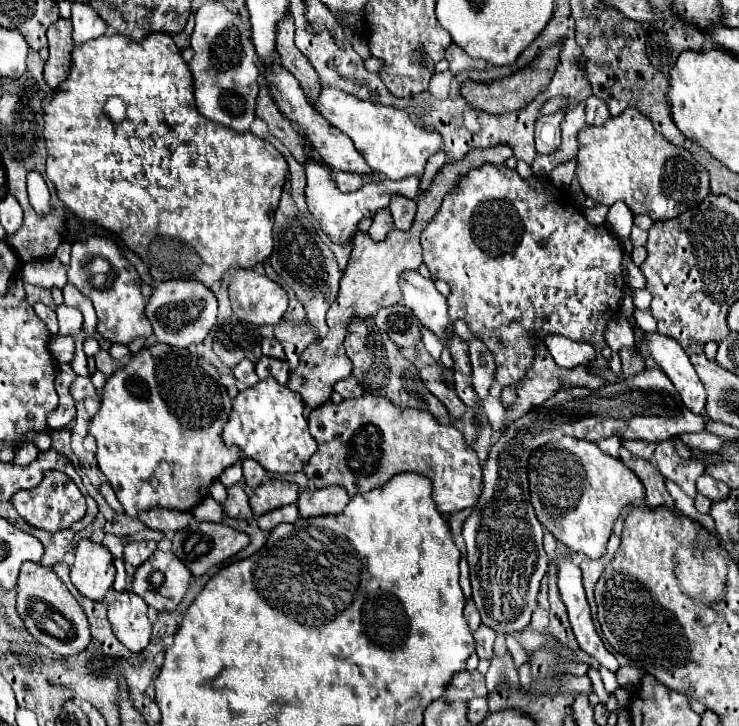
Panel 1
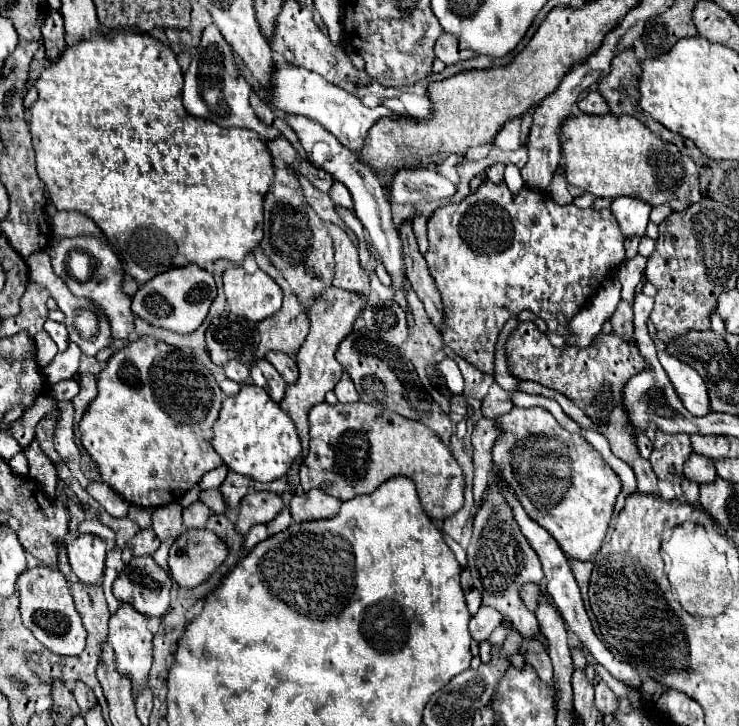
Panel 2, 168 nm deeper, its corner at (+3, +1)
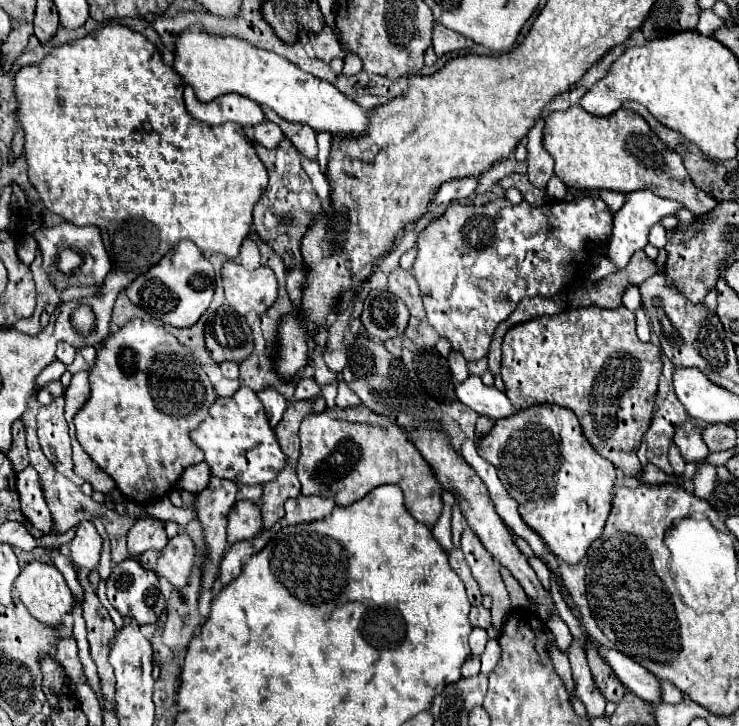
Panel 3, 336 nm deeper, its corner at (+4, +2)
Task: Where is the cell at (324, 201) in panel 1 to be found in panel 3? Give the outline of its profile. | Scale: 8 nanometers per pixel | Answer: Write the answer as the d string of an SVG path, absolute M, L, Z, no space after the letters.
M464 178L464 180L450 180L446 184L442 184L434 198L432 198L432 206L438 206L438 204L450 204L454 200L460 200L460 198L466 198L470 196L472 192L476 190L476 178Z

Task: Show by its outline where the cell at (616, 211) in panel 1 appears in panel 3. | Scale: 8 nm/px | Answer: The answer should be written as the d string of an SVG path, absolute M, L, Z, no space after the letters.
M638 190L638 192L630 192L626 194L626 202L624 206L614 214L614 234L612 234L612 240L610 240L610 246L606 250L606 258L610 262L616 264L616 270L622 270L628 266L632 254L636 250L642 250L648 240L648 230L662 218L662 216L670 216L674 214L682 204L674 202L674 200L668 200L668 198L660 198L648 190Z

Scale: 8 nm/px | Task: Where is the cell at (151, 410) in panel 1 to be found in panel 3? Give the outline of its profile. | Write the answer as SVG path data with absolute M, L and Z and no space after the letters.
M130 320L128 324L124 324L116 334L112 334L104 344L102 348L98 350L98 358L96 358L96 366L90 370L90 386L92 386L92 392L90 392L90 398L88 402L78 410L78 414L74 416L74 426L76 426L76 436L78 436L78 442L82 444L82 448L88 452L88 456L116 482L116 488L130 500L138 502L138 504L152 504L160 498L164 498L180 480L182 472L198 462L204 460L204 452L192 442L190 438L190 432L204 420L204 416L208 416L208 408L212 406L212 402L216 402L216 392L214 392L214 386L212 382L208 380L206 372L202 370L200 364L196 364L186 352L184 348L180 346L180 342L170 334L166 332L162 326L156 326L154 322L146 322L146 320Z

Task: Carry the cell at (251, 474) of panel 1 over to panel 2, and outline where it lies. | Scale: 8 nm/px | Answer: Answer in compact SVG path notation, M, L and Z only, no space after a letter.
M233 471L227 473L227 479L223 481L223 485L219 487L221 495L223 495L223 501L227 505L227 511L239 507L241 499L245 497L245 493L249 491L249 485L251 485L251 479L249 477L241 477Z

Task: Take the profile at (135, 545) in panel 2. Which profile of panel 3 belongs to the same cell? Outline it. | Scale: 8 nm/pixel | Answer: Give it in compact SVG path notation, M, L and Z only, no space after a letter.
M140 518L128 532L128 554L138 558L146 550L162 550L168 538L164 526L154 518Z

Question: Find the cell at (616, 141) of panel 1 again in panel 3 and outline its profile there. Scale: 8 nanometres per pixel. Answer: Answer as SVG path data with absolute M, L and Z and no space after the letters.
M572 106L564 112L552 112L546 116L546 130L544 130L544 148L554 156L554 174L568 186L568 188L576 188L576 190L614 190L614 192L636 192L636 190L652 190L656 196L660 198L670 198L670 200L678 200L680 204L684 204L692 214L702 216L708 214L714 206L716 200L712 200L712 196L706 196L706 192L702 192L700 188L696 188L692 184L692 180L688 178L686 166L682 156L668 148L652 130L650 126L636 114L628 112L628 110L616 110L610 116L594 116L588 114L584 108L580 106Z

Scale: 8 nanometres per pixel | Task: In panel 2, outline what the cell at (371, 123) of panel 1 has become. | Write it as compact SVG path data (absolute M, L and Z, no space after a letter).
M275 61L275 69L273 69L273 81L269 87L269 95L265 101L283 113L301 115L309 121L317 121L329 133L333 133L337 137L337 141L341 141L341 145L345 145L351 151L359 151L363 147L367 131L371 129L371 125L375 121L379 121L381 117L397 117L397 113L389 111L383 105L365 107L361 103L361 99L357 99L355 95L343 91L341 87L325 81L325 77L321 77L313 71L307 71L297 65L289 65L289 63L277 63L277 61Z

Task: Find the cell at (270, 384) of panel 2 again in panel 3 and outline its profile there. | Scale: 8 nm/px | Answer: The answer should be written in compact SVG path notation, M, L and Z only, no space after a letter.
M268 386L268 388L264 388L264 390L258 392L258 398L262 400L262 404L264 404L266 412L268 412L270 424L276 426L276 424L282 420L282 412L284 412L284 408L286 408L284 396L282 396L276 388Z

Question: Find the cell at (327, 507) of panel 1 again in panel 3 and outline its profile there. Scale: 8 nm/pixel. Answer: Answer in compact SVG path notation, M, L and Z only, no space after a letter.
M298 496L292 500L286 500L286 522L288 524L304 524L322 520L332 514L336 502L332 498L320 498L320 496Z

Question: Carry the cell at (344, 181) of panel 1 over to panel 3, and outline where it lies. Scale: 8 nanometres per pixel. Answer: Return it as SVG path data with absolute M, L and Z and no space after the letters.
M264 122L260 126L254 126L254 140L258 144L262 144L264 148L278 148L282 136L284 134L280 132L280 128L272 122Z

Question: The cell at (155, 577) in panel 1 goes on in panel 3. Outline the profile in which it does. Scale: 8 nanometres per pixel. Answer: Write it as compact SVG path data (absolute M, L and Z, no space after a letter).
M126 558L124 562L116 564L112 568L112 574L110 578L106 580L106 594L108 594L108 600L110 604L126 618L126 616L132 616L138 620L138 624L154 624L158 620L158 616L162 614L164 610L164 604L166 604L166 598L164 594L160 592L160 584L158 584L158 576L156 572L144 568L138 560L134 558Z

